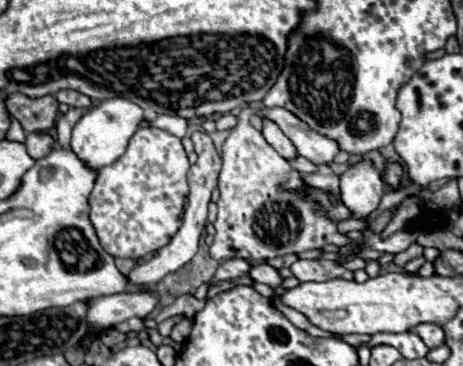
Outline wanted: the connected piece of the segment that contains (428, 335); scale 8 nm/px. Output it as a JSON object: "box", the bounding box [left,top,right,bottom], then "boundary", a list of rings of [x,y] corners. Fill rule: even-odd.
{"box":[413,324,445,348],"boundary":[[[417,324],[413,330],[415,330],[415,334],[417,334],[429,348],[441,346],[443,340],[445,340],[443,330],[441,330],[441,326],[437,326],[437,324]]]}

